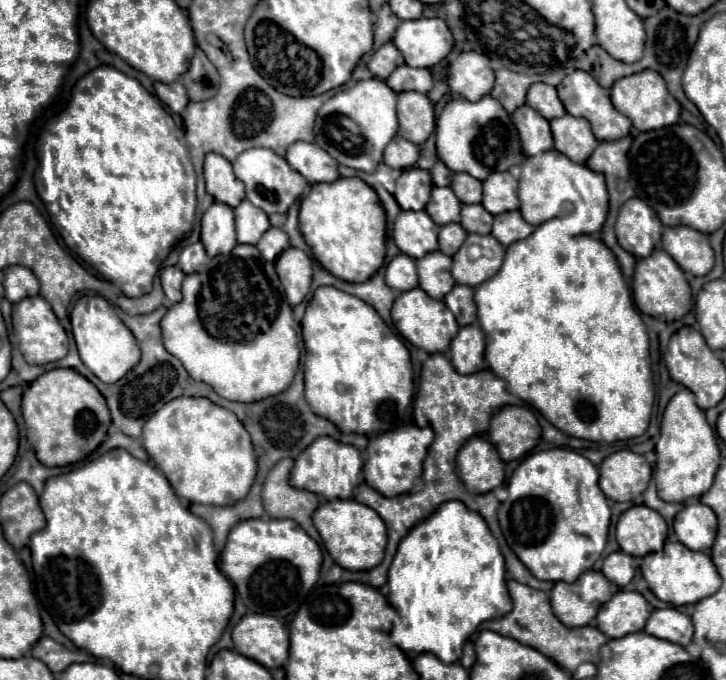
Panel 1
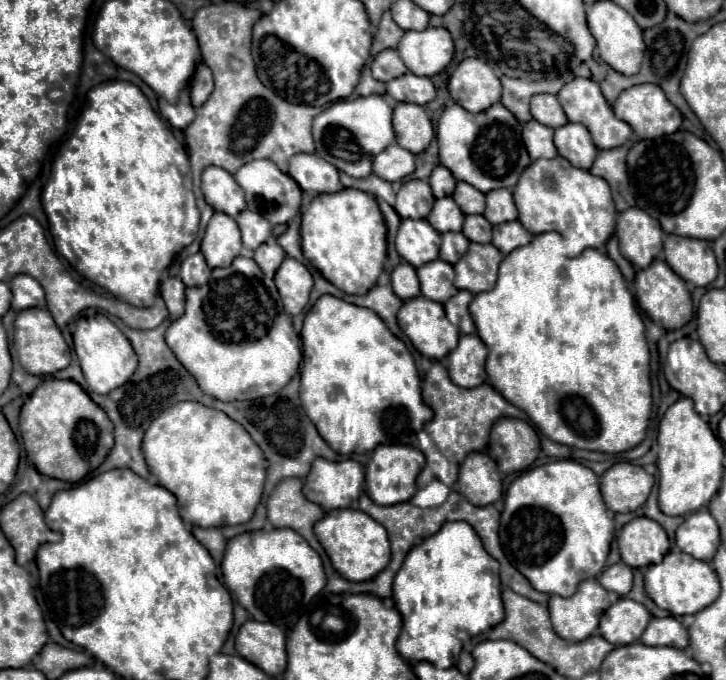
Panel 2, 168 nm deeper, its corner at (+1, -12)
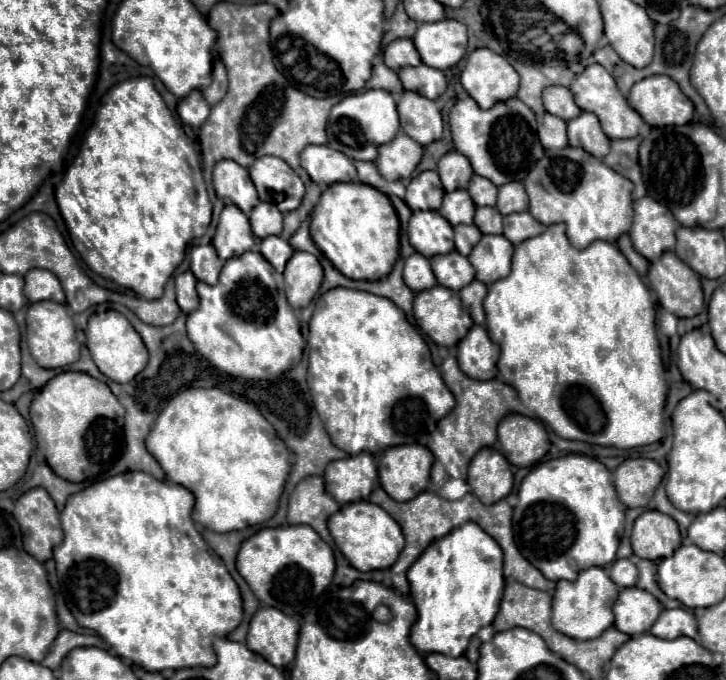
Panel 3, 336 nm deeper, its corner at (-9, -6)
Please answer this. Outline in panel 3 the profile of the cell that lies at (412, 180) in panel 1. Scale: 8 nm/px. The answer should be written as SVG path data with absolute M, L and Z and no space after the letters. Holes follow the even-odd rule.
M427 170L409 182L405 202L411 210L439 210L443 194L445 190L439 182L439 174L435 170Z

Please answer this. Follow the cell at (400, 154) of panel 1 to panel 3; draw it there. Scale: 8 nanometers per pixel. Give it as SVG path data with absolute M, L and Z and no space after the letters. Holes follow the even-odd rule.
M397 134L389 144L379 146L379 158L375 166L385 180L409 178L423 156L423 146L419 146L407 134Z

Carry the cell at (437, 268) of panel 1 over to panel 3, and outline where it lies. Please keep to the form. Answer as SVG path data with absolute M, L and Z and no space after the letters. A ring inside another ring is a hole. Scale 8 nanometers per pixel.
M457 250L431 258L431 268L437 278L437 284L455 292L459 292L463 286L467 286L475 278L475 268Z

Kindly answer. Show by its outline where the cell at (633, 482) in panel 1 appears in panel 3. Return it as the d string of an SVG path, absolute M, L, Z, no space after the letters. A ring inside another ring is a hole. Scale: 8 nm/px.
M629 458L613 472L615 490L627 508L647 506L655 488L661 484L661 478L663 468L655 460L647 458Z

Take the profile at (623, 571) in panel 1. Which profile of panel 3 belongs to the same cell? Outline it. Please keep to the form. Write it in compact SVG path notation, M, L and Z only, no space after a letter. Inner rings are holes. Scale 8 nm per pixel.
M629 558L615 560L615 562L609 566L607 572L609 572L611 580L613 580L619 588L635 586L637 580L639 580L639 570L637 570L637 566L635 566Z

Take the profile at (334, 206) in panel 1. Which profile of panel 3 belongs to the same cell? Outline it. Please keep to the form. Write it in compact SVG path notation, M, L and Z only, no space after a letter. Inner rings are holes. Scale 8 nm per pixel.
M361 182L331 184L319 198L311 216L311 238L333 266L353 280L379 280L387 276L399 256L399 220L389 198Z

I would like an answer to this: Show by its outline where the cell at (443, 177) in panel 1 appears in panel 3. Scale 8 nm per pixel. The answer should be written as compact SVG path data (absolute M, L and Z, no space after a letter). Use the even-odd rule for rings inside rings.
M457 150L447 152L447 154L439 160L437 172L439 172L439 178L441 178L441 182L443 182L445 192L459 190L459 188L467 188L471 176L473 176L471 164L469 164L467 158L463 158L463 154L459 154Z

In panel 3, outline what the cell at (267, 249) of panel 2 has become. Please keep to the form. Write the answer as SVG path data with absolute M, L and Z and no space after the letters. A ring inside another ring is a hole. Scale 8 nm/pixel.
M267 236L263 242L261 242L261 254L271 262L271 266L277 270L277 272L283 272L287 260L291 258L293 254L293 248L289 246L289 242L281 236Z

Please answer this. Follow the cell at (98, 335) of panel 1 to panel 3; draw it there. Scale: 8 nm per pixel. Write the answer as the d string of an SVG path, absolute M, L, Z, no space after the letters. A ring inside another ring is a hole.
M115 310L93 314L89 318L89 328L85 334L87 334L87 348L91 352L93 362L113 382L119 382L119 384L131 382L131 378L135 378L135 374L139 374L147 366L147 348L123 314Z

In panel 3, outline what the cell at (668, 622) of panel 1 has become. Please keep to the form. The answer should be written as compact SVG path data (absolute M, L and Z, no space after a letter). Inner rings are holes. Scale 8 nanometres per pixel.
M675 608L675 610L663 610L657 618L657 622L649 630L657 638L673 640L679 636L697 636L697 620L693 618L693 612L685 608Z

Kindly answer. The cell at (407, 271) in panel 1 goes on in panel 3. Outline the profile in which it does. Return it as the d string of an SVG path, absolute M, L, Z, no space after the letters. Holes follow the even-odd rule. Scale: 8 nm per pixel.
M415 252L405 260L405 268L403 268L403 280L407 282L407 286L413 292L421 292L427 288L433 288L435 282L435 274L431 270L429 258L423 258L423 254Z

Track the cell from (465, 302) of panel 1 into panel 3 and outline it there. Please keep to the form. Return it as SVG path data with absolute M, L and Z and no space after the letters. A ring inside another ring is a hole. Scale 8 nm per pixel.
M473 280L471 284L467 284L459 292L461 302L463 302L463 310L467 314L471 314L475 324L485 324L485 312L483 312L483 306L481 306L485 294L487 294L487 286L483 282L479 282L479 280Z

